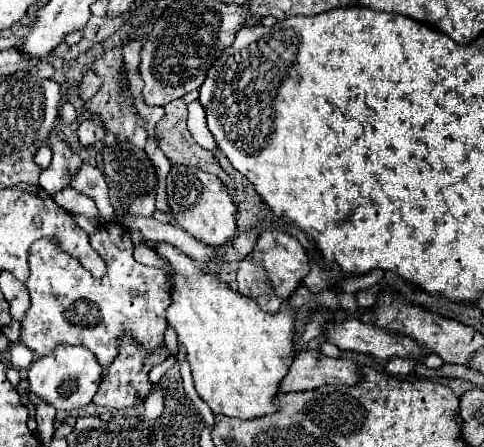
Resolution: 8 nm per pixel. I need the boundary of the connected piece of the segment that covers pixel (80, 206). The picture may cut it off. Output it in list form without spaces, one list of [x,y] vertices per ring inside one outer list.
[[[66,189],[66,191],[58,191],[52,195],[52,199],[62,207],[68,209],[68,213],[80,213],[86,215],[88,219],[96,221],[98,217],[98,209],[94,209],[94,201],[90,201],[90,197],[74,191],[74,189]]]

